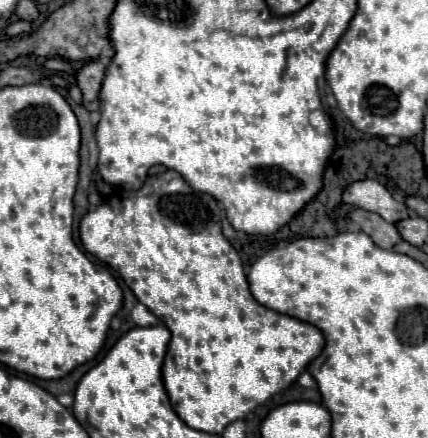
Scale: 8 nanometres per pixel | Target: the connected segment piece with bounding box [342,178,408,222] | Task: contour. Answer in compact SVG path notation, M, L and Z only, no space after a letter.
M370 178L348 184L342 192L342 202L376 212L378 216L386 218L386 222L398 222L408 216L406 204L394 200L394 196L380 182Z

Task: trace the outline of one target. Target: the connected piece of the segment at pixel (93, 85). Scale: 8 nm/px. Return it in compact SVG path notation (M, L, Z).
M92 60L92 62L84 64L74 76L78 88L82 90L82 106L88 112L94 112L94 110L100 108L98 92L100 92L100 84L102 84L102 78L104 78L104 70L106 70L106 66L102 62Z

